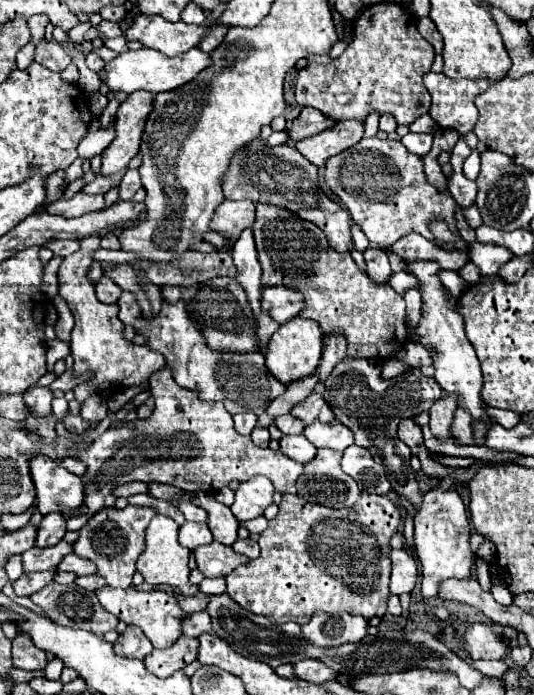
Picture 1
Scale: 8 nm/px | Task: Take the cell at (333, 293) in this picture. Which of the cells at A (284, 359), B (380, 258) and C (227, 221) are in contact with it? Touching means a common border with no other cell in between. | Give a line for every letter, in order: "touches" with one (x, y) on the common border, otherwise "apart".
A: touches (315, 323)
B: touches (374, 281)
C: touches (255, 214)

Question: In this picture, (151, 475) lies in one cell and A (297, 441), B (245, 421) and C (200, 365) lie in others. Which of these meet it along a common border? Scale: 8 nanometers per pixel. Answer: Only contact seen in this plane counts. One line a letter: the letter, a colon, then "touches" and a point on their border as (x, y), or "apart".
A: touches (291, 458)
B: touches (236, 430)
C: touches (196, 393)

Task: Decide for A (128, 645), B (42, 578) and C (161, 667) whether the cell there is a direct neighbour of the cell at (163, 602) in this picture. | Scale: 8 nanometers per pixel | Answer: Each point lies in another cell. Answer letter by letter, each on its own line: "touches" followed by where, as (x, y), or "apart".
A: touches (144, 633)
B: apart
C: touches (169, 644)

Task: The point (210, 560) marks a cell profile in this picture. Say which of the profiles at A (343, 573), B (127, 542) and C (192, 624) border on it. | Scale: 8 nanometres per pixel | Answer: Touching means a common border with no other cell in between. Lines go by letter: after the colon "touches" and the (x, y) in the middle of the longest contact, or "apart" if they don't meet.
A: touches (236, 567)
B: apart
C: apart

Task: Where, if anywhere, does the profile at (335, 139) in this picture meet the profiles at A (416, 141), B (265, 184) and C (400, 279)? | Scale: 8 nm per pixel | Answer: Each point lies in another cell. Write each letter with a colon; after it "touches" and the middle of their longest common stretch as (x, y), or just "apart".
A: apart
B: touches (305, 156)
C: apart

